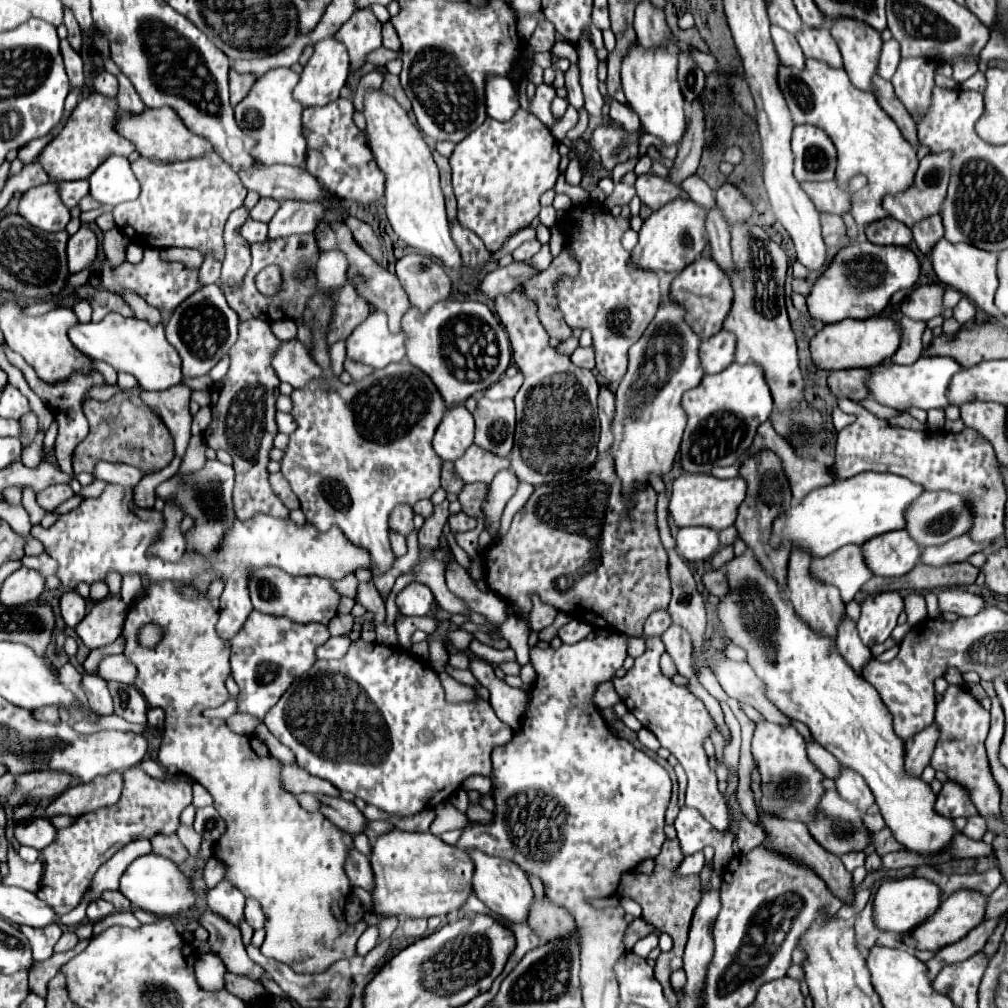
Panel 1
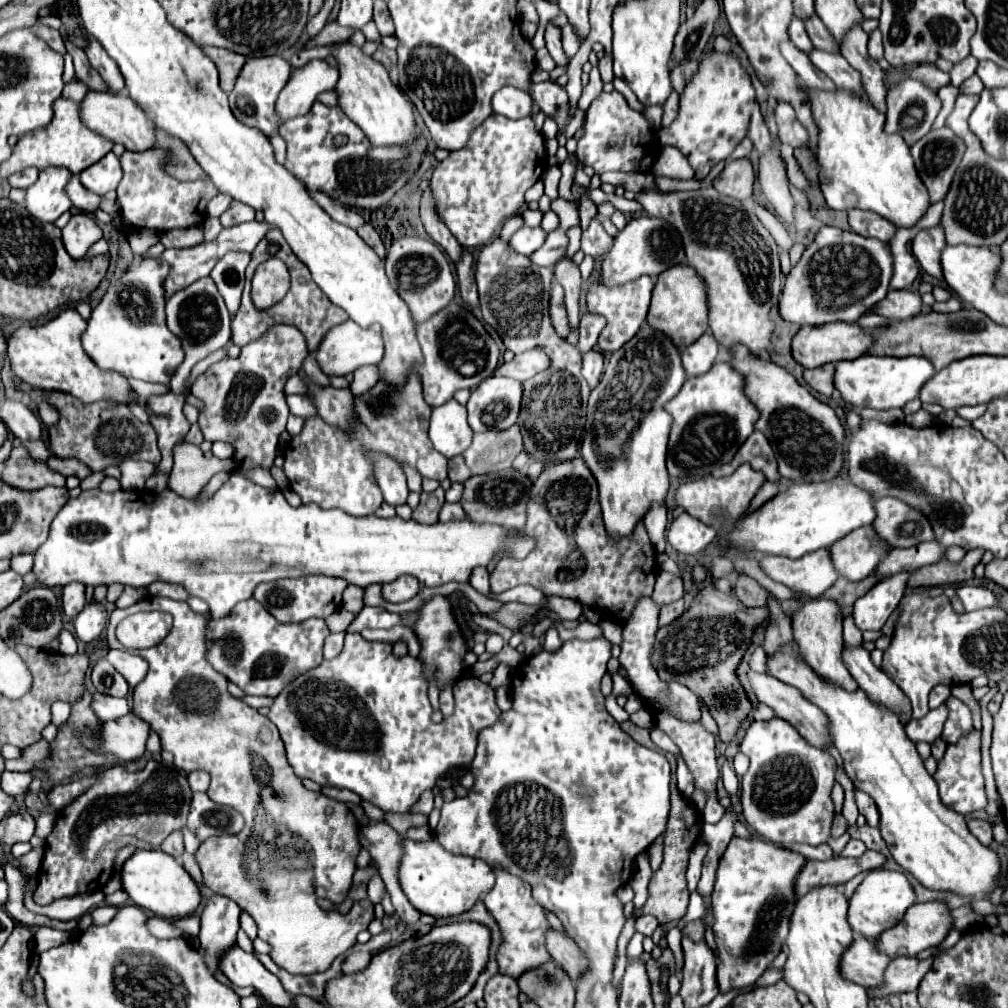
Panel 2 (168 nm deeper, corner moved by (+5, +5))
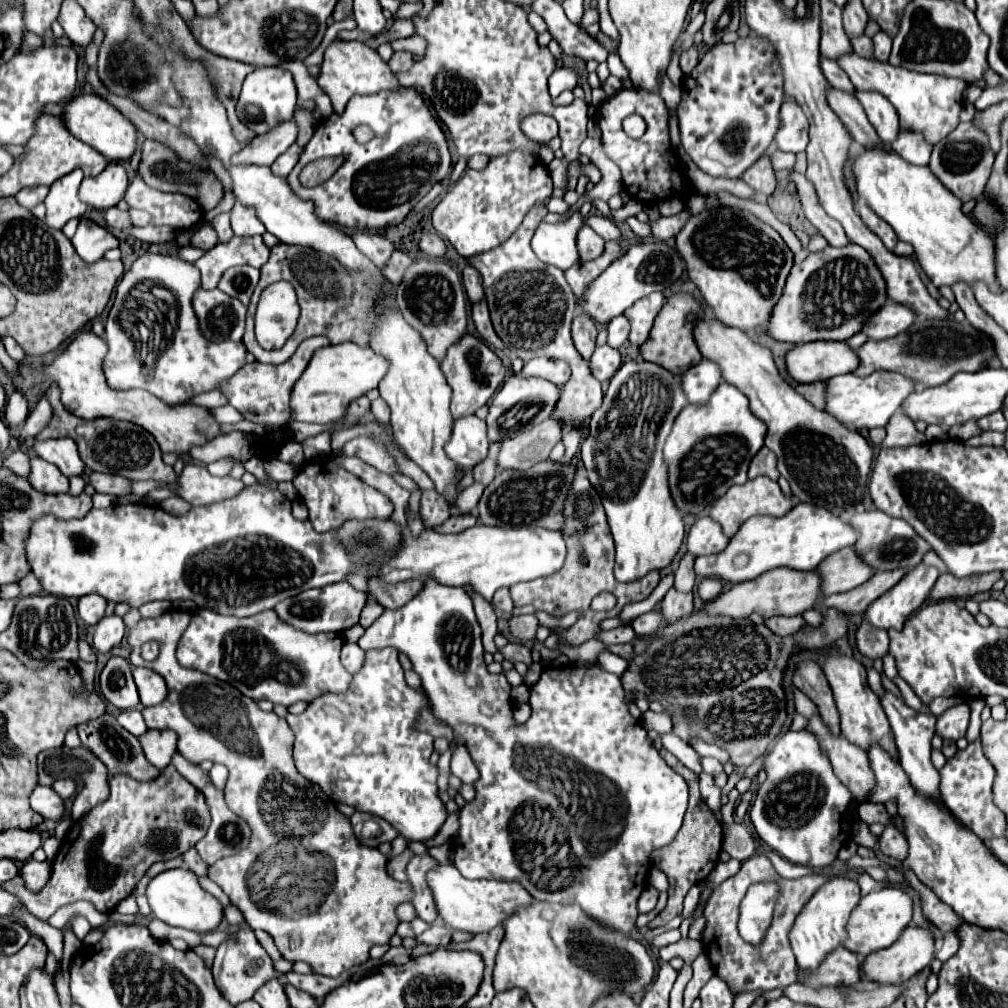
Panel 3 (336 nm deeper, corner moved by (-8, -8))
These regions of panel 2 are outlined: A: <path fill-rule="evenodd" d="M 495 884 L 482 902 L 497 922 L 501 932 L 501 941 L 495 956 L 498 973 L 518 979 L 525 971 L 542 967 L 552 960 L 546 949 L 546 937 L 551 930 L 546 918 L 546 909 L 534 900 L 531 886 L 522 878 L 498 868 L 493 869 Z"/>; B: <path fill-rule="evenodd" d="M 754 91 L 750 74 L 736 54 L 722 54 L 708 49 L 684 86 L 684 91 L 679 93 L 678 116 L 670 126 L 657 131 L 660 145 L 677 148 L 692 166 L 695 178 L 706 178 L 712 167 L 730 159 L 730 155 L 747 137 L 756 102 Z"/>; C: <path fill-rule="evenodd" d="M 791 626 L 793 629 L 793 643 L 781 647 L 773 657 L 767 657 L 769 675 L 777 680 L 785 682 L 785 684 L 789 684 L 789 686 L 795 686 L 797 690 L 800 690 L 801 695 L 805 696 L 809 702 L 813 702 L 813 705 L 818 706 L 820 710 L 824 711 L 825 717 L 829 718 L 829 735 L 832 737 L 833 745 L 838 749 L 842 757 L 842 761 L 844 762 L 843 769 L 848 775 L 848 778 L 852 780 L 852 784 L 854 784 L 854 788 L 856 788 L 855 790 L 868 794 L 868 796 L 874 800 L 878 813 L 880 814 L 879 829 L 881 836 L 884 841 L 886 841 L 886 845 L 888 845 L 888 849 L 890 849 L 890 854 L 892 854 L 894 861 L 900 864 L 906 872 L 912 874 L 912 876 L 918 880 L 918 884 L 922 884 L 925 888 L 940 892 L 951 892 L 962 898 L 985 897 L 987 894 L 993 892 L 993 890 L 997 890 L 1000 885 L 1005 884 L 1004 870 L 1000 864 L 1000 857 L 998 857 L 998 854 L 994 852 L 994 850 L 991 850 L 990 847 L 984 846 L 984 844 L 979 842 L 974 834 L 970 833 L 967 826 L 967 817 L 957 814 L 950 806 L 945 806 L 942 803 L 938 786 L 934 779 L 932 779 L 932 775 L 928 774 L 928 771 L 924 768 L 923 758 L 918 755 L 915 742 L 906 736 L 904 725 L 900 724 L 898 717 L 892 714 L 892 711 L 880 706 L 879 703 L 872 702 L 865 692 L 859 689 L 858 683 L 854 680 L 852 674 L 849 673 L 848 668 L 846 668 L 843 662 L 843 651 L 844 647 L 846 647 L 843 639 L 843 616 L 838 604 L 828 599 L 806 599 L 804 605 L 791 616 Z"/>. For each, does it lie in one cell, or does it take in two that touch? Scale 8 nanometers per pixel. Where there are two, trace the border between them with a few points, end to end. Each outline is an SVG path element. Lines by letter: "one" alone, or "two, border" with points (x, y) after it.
A: one
B: one
C: two, border (793, 643), (797, 646), (803, 661), (813, 671), (848, 691), (858, 689)

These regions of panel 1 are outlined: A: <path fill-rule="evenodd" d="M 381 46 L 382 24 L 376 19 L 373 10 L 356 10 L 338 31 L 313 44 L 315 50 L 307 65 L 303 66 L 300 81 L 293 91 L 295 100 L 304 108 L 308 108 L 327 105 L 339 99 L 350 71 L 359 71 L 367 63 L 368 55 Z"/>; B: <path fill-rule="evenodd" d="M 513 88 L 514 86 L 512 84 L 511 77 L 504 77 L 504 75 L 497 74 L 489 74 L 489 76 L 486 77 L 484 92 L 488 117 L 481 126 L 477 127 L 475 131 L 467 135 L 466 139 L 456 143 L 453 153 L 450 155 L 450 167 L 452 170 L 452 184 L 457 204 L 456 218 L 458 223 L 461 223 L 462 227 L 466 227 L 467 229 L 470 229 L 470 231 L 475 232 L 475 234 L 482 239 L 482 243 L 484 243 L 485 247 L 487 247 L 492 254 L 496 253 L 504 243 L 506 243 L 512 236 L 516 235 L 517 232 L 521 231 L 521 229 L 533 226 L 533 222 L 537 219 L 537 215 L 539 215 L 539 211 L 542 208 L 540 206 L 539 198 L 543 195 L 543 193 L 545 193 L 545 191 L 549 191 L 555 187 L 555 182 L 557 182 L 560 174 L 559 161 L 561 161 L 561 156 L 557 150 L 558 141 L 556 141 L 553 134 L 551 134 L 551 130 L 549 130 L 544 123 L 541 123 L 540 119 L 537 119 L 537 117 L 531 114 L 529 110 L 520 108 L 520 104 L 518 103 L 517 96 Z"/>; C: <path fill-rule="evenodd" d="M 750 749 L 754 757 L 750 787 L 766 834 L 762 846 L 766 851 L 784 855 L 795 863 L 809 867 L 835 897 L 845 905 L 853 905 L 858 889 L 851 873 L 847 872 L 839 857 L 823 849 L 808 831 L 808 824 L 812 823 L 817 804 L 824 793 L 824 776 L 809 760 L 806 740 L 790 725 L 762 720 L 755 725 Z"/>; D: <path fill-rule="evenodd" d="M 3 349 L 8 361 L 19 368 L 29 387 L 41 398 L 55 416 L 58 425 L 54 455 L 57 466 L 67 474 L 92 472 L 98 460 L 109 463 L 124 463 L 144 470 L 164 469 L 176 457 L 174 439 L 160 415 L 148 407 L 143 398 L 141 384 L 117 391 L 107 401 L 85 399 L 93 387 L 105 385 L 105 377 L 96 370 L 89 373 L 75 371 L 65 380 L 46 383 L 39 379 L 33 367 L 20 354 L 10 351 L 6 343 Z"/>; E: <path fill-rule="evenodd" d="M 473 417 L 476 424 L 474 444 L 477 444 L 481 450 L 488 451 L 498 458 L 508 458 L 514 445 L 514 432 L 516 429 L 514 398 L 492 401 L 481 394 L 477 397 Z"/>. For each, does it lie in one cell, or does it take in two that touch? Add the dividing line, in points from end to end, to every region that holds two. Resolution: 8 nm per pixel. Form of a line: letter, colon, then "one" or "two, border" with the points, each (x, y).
A: two, border (335, 33), (336, 38), (346, 46), (350, 70)
B: two, border (519, 107), (506, 120), (488, 117)
C: two, border (753, 763), (757, 766), (760, 780), (760, 807), (767, 813), (807, 824)
D: two, border (83, 401), (81, 408), (89, 429), (86, 436), (72, 452), (71, 466), (73, 472)
E: one

